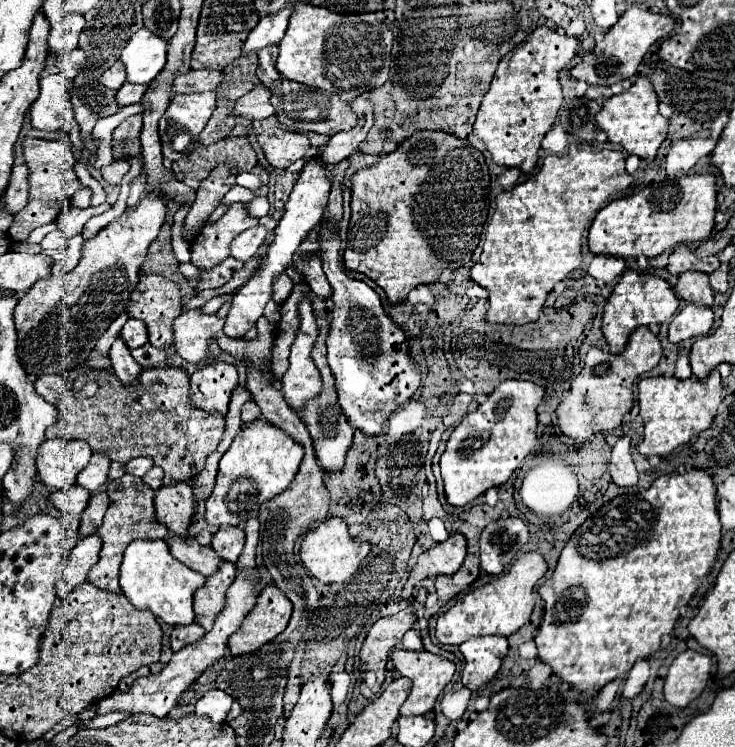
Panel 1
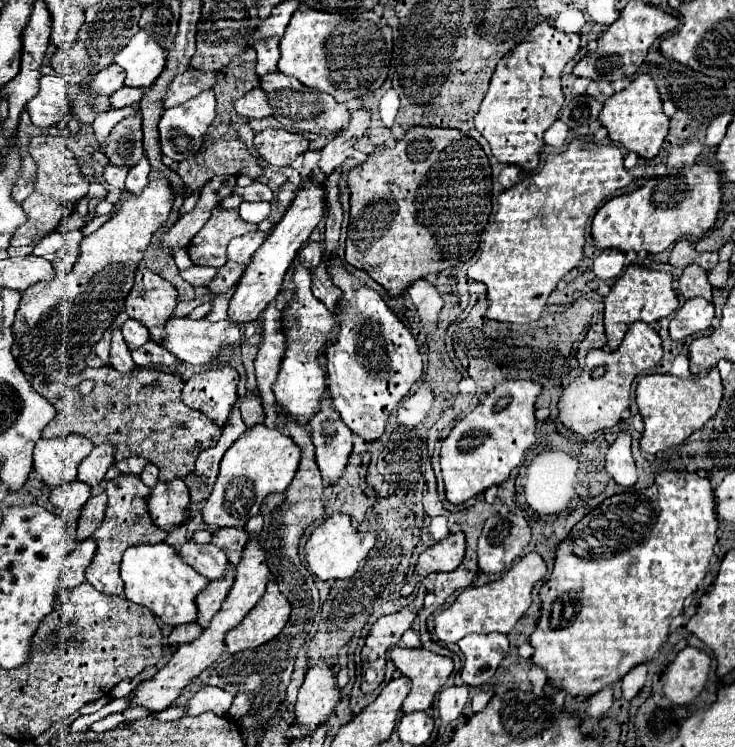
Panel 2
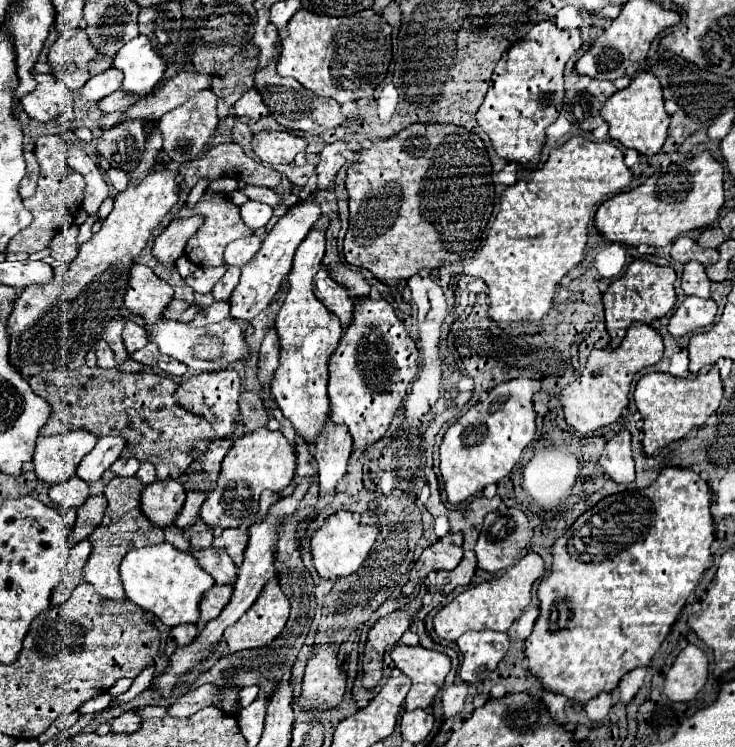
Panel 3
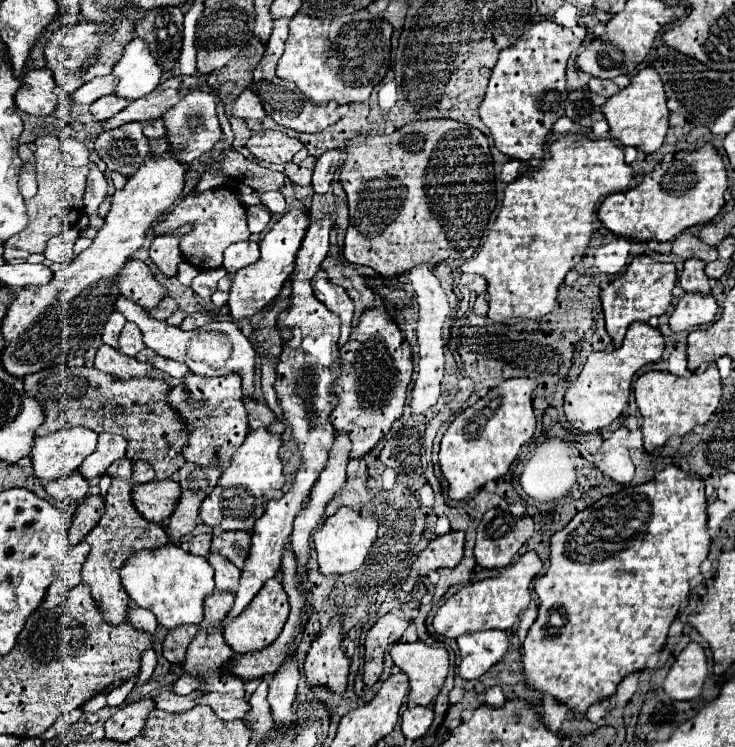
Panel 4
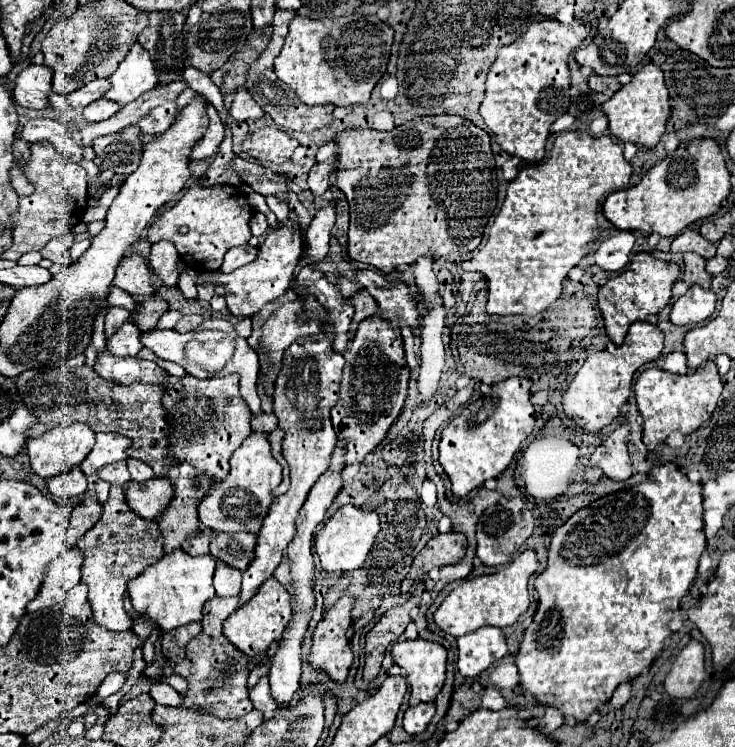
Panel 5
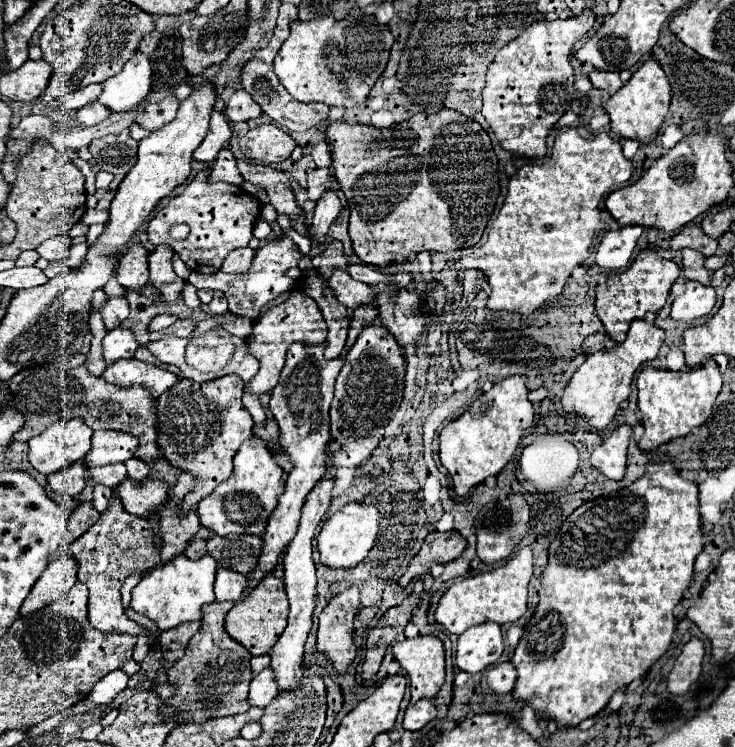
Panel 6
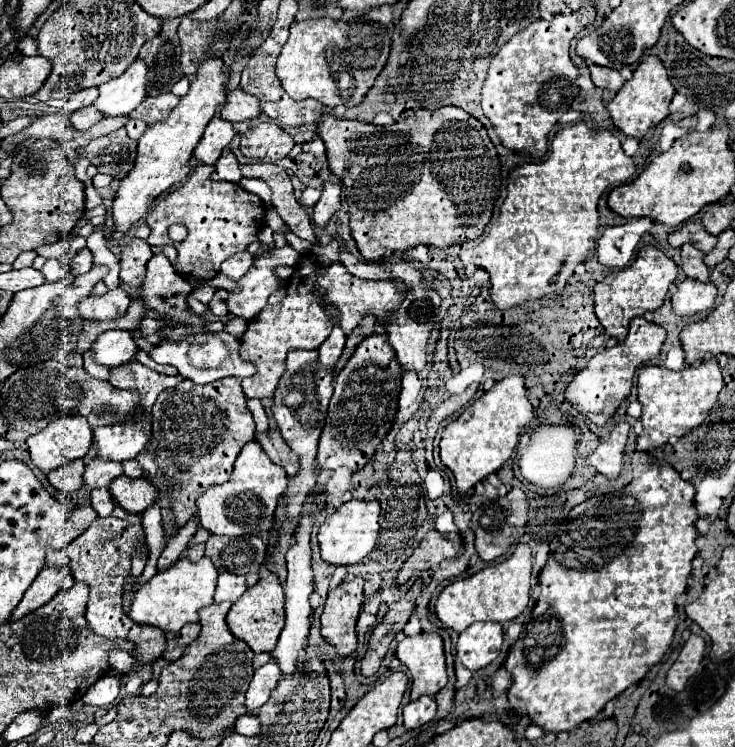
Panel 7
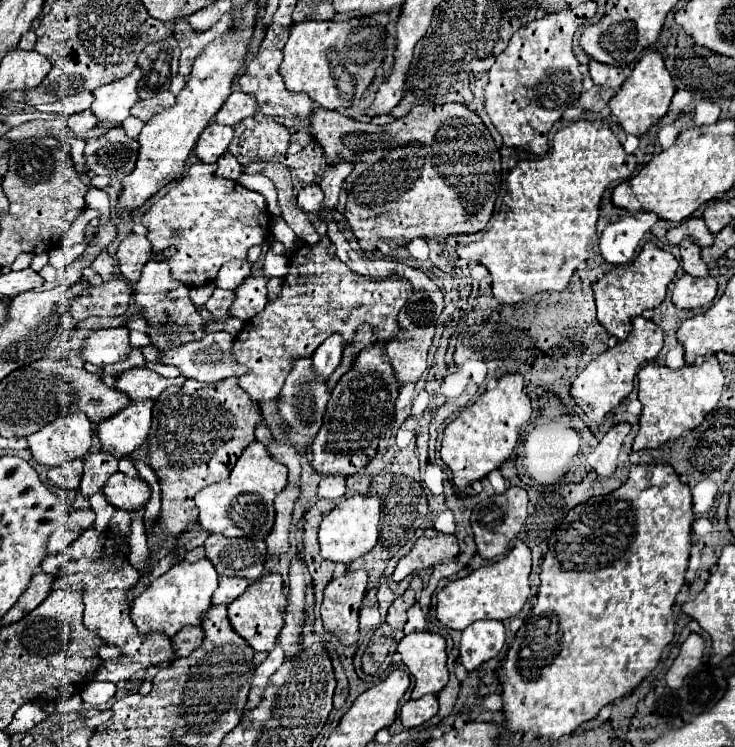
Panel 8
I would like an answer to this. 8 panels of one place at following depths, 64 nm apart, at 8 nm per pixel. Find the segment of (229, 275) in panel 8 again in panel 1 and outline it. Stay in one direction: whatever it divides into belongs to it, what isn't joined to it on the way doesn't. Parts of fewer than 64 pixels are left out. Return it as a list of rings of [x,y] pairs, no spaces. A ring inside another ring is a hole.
[[[254,226],[254,228],[248,228],[244,230],[240,236],[236,236],[230,244],[230,252],[232,252],[232,258],[236,260],[242,260],[242,262],[248,262],[250,258],[256,256],[258,248],[262,246],[262,242],[266,240],[266,228],[264,226]]]

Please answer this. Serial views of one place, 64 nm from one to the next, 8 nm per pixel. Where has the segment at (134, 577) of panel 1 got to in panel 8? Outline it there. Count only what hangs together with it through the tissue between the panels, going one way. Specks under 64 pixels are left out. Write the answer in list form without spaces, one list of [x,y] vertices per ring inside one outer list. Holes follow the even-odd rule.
[[[202,558],[194,564],[182,560],[174,564],[166,574],[156,578],[134,602],[132,602],[132,620],[140,630],[140,636],[150,636],[152,632],[162,632],[174,636],[184,626],[198,626],[204,620],[206,610],[212,606],[210,598],[218,588],[218,574],[208,558]]]

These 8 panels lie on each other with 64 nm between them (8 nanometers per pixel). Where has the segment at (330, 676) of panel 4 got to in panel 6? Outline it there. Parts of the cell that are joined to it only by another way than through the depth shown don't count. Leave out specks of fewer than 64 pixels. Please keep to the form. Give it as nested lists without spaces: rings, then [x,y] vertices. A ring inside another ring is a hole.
[[[350,586],[336,594],[320,614],[318,644],[320,652],[326,652],[338,672],[346,672],[348,664],[356,656],[354,646],[354,620],[360,610],[360,588]]]

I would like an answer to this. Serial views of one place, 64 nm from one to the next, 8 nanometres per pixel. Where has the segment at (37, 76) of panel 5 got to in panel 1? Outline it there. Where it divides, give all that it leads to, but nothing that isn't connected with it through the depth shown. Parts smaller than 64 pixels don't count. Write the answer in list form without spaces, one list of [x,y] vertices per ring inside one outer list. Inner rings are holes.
[[[48,74],[40,80],[40,96],[30,106],[30,120],[34,128],[70,132],[76,126],[68,84],[70,82],[62,74]]]

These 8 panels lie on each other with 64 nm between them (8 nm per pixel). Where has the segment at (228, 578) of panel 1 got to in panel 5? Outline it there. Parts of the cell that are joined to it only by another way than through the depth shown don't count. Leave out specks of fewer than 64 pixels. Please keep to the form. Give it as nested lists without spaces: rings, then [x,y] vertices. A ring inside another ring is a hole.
[[[214,596],[204,604],[204,620],[202,632],[194,636],[186,646],[186,658],[174,668],[174,674],[186,678],[188,690],[182,694],[184,708],[198,708],[200,712],[226,718],[240,718],[242,714],[252,710],[252,702],[248,698],[248,674],[250,674],[250,660],[244,652],[228,642],[222,634],[222,622],[228,614],[238,608],[238,598],[218,598]]]

